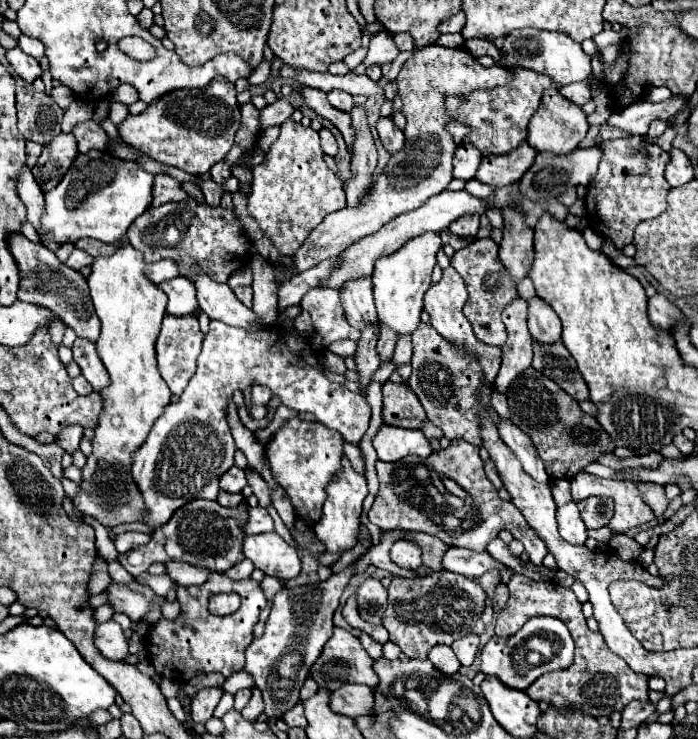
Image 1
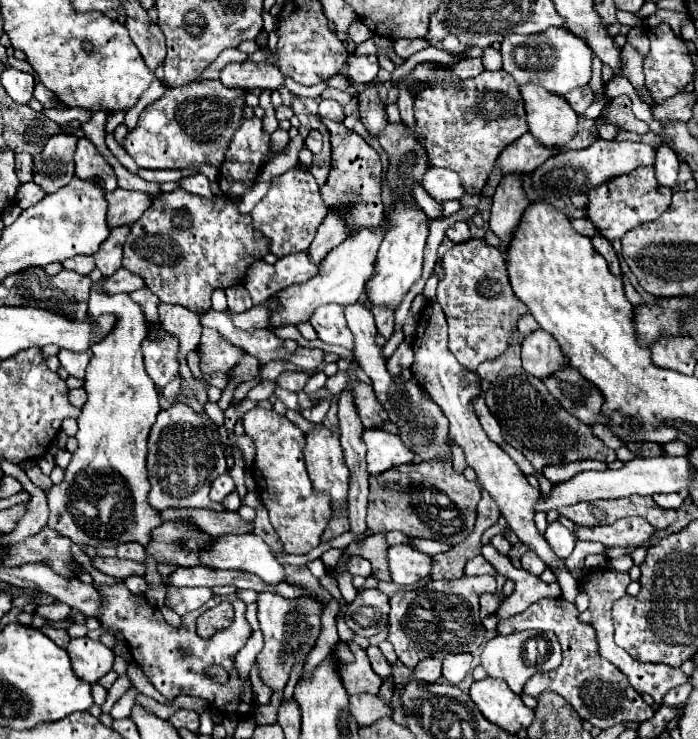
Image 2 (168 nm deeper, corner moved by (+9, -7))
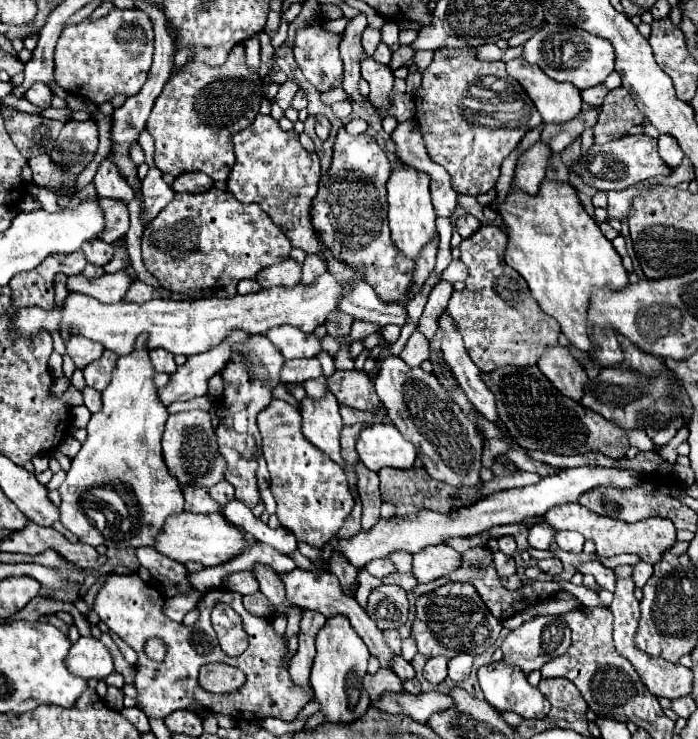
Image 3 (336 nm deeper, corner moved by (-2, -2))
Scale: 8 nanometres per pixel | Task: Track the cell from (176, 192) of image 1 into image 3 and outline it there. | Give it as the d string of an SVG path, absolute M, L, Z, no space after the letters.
M99 199L99 205L105 213L105 231L99 235L99 239L103 239L105 243L113 243L129 231L127 203L119 199Z

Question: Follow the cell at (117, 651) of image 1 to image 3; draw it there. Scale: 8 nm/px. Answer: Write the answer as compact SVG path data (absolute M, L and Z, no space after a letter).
M81 637L67 655L67 669L83 679L105 679L113 673L113 657L99 639Z

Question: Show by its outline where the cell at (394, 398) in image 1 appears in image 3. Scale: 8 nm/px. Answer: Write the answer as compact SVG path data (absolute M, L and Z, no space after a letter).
M335 371L327 379L327 385L341 405L359 411L377 411L381 407L373 379L365 371Z

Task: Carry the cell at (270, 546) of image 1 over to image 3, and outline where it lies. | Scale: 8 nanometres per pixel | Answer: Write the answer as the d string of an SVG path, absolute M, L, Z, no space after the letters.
M179 513L179 515L171 515L165 521L165 527L157 537L155 549L167 557L179 561L179 563L199 561L205 567L213 567L213 565L221 565L221 563L227 563L227 561L239 557L241 553L251 549L255 543L259 543L259 541L255 541L255 539L247 541L245 533L241 529L237 529L235 525L231 525L223 515L217 515L217 513L211 513L211 515Z

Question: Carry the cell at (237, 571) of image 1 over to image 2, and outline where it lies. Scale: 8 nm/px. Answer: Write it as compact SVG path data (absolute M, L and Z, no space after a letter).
M166 588L164 606L172 608L178 616L184 616L192 610L198 610L204 602L212 598L210 588Z

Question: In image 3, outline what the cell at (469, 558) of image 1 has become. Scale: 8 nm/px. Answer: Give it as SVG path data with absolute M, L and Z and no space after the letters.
M501 551L493 553L493 563L495 563L495 569L497 569L497 573L501 577L507 577L507 575L515 573L515 561L513 561L513 557L507 557Z

